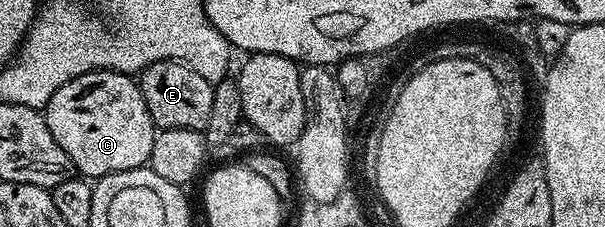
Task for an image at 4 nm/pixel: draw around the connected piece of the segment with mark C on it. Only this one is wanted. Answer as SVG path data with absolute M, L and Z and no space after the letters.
M94 69L88 75L64 83L44 110L52 139L64 147L75 170L83 178L97 179L109 173L143 168L152 155L156 126L148 115L141 84L129 73Z

